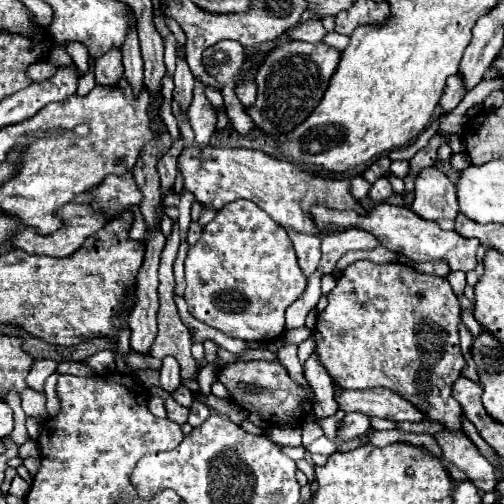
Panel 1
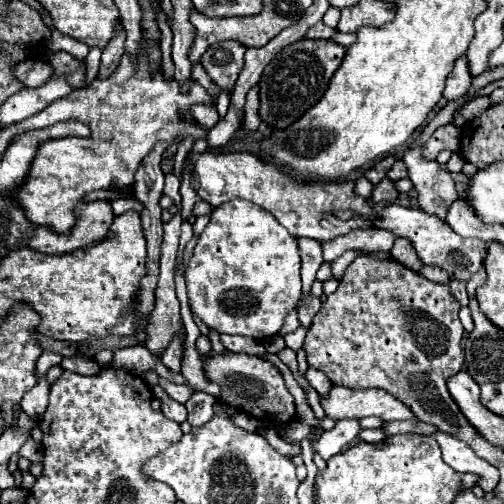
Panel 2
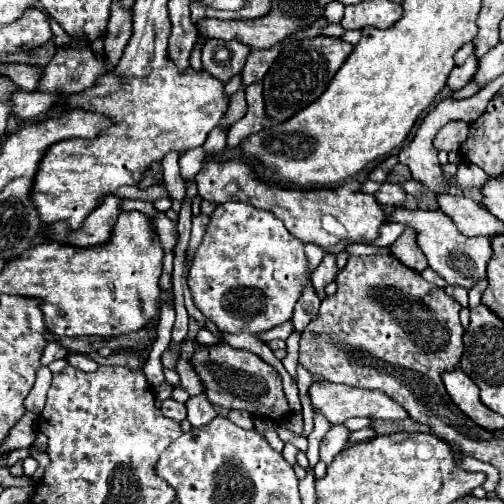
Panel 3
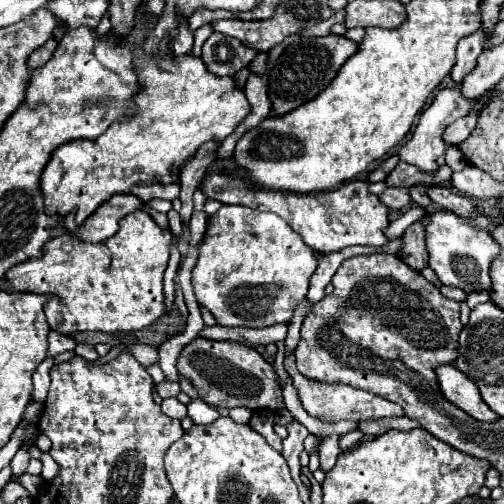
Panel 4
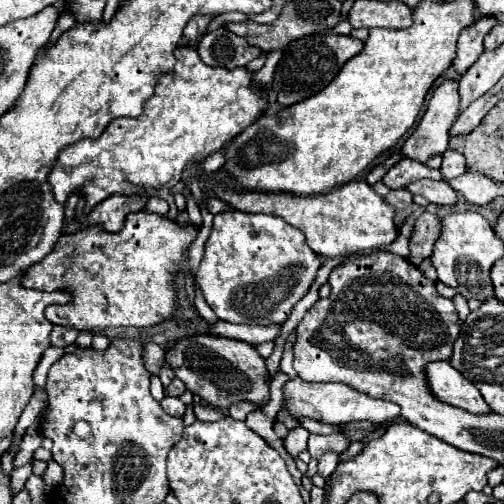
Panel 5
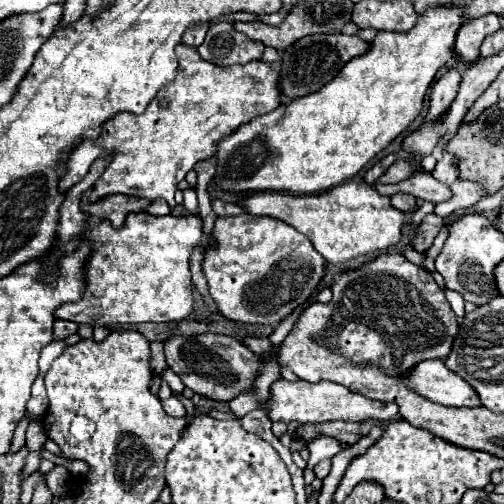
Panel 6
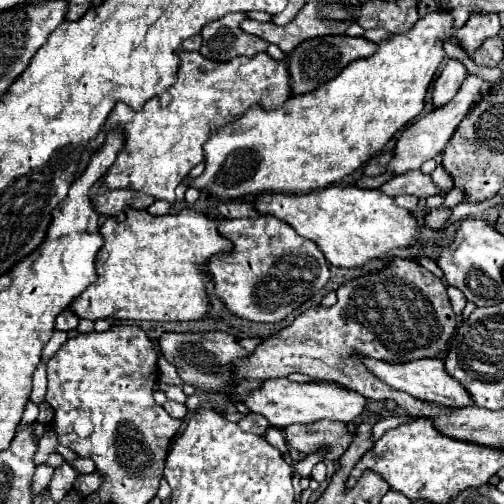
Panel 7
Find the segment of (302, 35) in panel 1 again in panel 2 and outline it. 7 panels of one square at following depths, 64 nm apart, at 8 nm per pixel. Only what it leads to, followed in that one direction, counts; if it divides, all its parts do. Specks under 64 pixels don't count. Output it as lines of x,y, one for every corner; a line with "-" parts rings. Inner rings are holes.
318,22
316,26
312,26
312,30
306,32
306,36
308,36
308,38
330,38
330,36
334,36
336,32
338,32
336,28
330,28
330,26
326,26
324,22

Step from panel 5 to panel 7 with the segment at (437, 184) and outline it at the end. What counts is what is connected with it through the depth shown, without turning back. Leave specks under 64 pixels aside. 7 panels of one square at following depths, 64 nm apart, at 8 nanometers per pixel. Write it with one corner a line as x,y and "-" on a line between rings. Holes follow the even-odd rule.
412,170
412,172
400,174
400,176
392,176
388,182
382,184
380,190
392,198
402,196
402,194
414,194
418,198
428,198
428,196
438,192
432,178
422,174
420,170

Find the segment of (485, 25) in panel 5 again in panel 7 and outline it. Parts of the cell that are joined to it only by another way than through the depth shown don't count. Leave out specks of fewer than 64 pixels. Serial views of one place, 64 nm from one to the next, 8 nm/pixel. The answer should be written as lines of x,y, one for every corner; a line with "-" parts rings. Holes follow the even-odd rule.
474,12
468,18
468,22
456,32
456,38
468,50
468,54
472,56
476,52
476,48
486,38
492,38
498,32
500,32
500,18
498,18
498,14
480,14
480,12

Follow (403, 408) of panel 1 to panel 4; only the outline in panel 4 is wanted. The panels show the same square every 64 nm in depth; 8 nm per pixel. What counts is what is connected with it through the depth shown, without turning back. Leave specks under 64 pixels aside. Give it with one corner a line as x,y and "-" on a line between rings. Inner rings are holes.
288,356
284,360
286,364
286,370
294,370
294,388
298,392
298,398
304,406
304,410
322,420
322,422
338,422
338,420
376,420
376,418
386,418
386,416
402,416
404,410
394,404
394,402
388,402
386,398
382,396
374,396
370,392
364,392
364,390
358,390
358,388
352,388
352,386
346,386
346,384
326,384
326,382
316,382
316,380
308,380
304,378
296,366
294,366
294,358

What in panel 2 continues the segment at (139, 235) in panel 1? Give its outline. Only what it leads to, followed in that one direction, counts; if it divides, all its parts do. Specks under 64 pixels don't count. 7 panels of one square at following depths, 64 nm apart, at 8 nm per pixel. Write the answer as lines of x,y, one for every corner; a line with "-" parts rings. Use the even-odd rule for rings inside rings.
121,198
112,201
112,209
114,214
120,215
128,210
134,210
138,213
144,209
144,206
135,198

